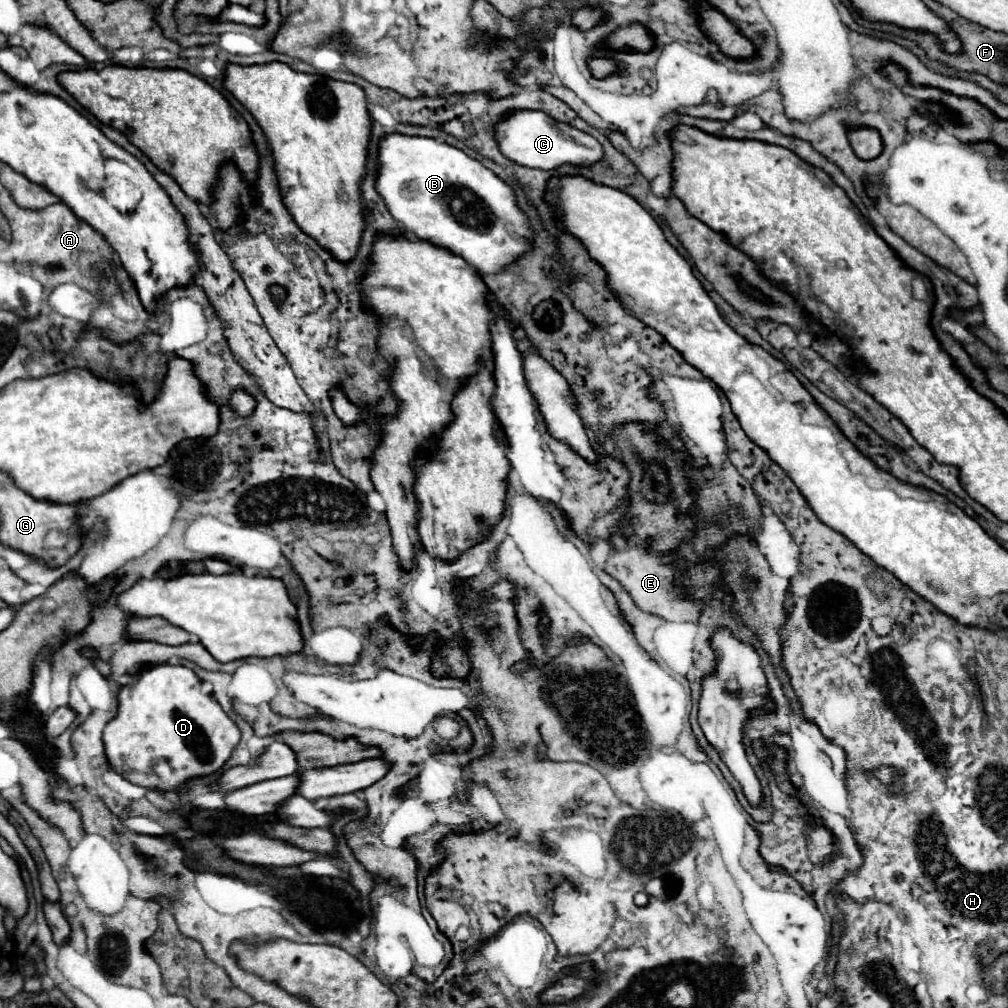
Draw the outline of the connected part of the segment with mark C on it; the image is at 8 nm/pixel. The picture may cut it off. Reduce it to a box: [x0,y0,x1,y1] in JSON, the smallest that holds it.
[496,111,604,171]

